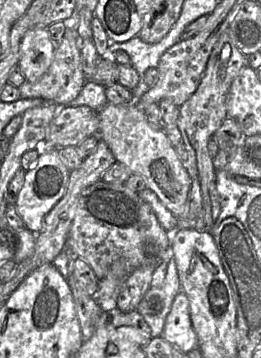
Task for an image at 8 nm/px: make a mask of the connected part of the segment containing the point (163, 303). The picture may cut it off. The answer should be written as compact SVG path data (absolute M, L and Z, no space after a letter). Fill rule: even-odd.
M175 259L167 262L167 274L159 287L151 287L140 301L136 311L144 318L151 329L153 338L160 337L173 301L182 291Z

